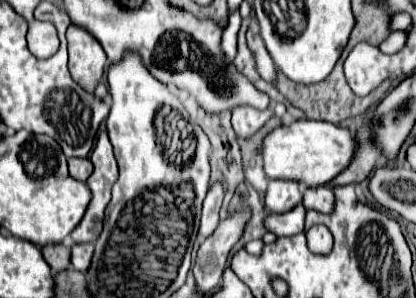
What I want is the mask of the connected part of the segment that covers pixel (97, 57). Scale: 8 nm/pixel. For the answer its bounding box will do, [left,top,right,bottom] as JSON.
[66,24,108,92]

